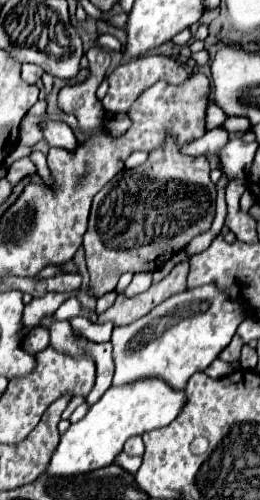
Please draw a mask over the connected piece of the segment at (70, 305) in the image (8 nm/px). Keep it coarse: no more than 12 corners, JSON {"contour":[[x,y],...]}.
{"contour":[[77,298],[65,300],[55,312],[57,320],[83,316],[93,322],[97,314],[81,308]]}

